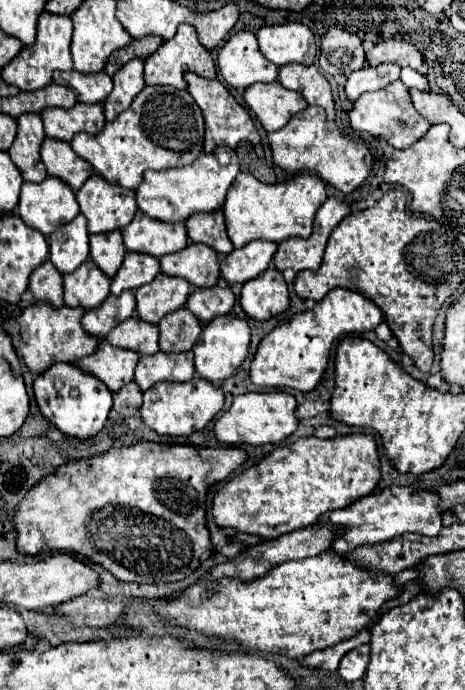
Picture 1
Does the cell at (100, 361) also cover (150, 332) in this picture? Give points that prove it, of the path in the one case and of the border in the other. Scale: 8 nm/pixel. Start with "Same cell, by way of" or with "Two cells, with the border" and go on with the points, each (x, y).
Two cells, with the border (105, 340), (108, 340), (112, 345), (114, 345), (114, 347), (134, 351), (134, 353), (137, 353), (139, 356)

